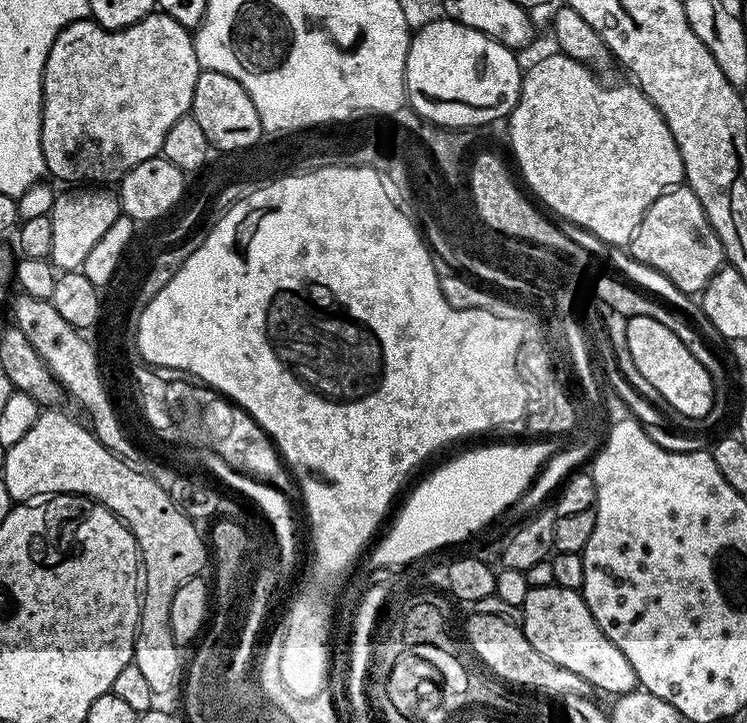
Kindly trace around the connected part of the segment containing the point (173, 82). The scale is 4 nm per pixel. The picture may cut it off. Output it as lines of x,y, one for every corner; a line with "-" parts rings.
159,10
149,12
147,16
143,16
141,20
134,22
128,28
115,30
103,28
91,18
75,20
70,26
66,26
58,34
58,38
54,38
54,46
50,46
50,54
46,58
44,67
44,105
40,119
40,145
47,175
65,180
68,183
65,185
68,186
112,186
123,180
127,172
134,170
134,166
146,162
152,156
159,156
160,147
170,126
174,126
178,118
189,115
194,98
194,86
198,82
201,71
196,57
196,42
193,33

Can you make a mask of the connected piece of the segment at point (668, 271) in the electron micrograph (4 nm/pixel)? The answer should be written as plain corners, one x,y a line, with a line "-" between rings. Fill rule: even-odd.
686,186
671,188
663,192
646,210
638,230
632,236
631,244
626,251
638,262
666,274
678,290
689,294
699,294
714,278
718,269
725,267
724,247
714,234
714,226
706,218
706,210
702,210
702,202

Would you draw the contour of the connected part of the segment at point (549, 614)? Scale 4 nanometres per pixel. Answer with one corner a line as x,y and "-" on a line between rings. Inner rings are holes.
555,584
529,588
522,609
522,627
530,646
534,646
538,654
573,674
582,674
597,693
612,692
611,695
617,697
637,691
634,666
630,666
626,654
622,654
622,650
602,634
580,592
557,588

